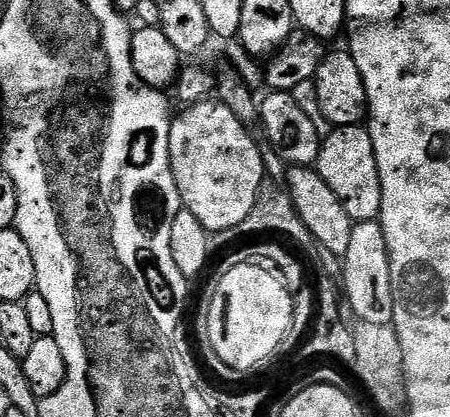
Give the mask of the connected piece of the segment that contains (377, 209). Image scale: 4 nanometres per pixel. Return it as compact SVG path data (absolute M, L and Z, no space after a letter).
M364 125L338 126L323 139L315 169L327 180L331 192L339 196L339 204L355 222L372 222L381 213L381 181L375 164L375 148Z

